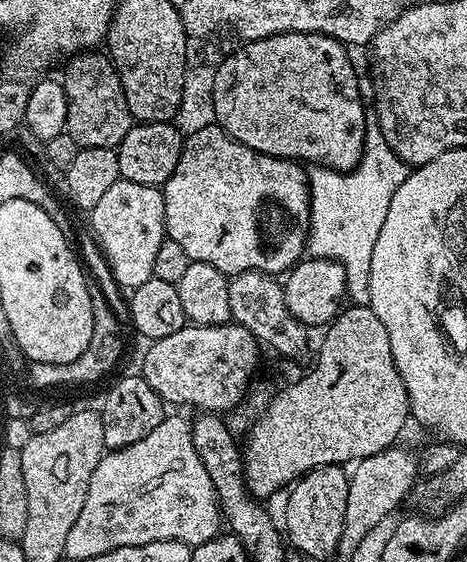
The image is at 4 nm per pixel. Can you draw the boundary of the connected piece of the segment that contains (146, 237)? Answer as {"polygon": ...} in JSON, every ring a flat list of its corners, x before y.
{"polygon":[[119,180,89,211,91,229,111,264,111,273,124,291,141,287,151,277,157,247,165,240,165,203,162,188]]}

